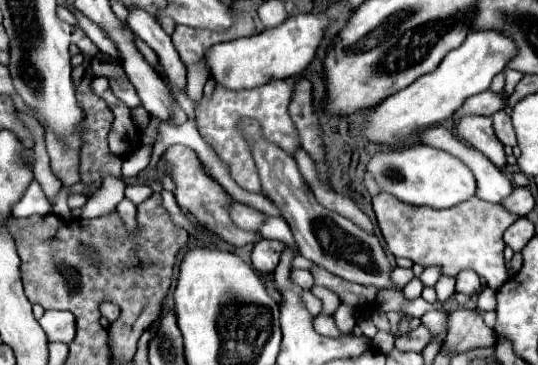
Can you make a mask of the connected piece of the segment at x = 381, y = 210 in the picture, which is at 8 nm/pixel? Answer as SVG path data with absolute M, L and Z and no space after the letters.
M381 192L373 198L373 210L377 224L393 256L403 256L421 266L441 266L443 274L455 276L457 272L471 268L479 276L487 278L491 288L499 288L507 280L503 260L503 232L519 218L499 204L489 204L481 198L471 198L459 206L447 210L435 210L429 206L411 206Z

